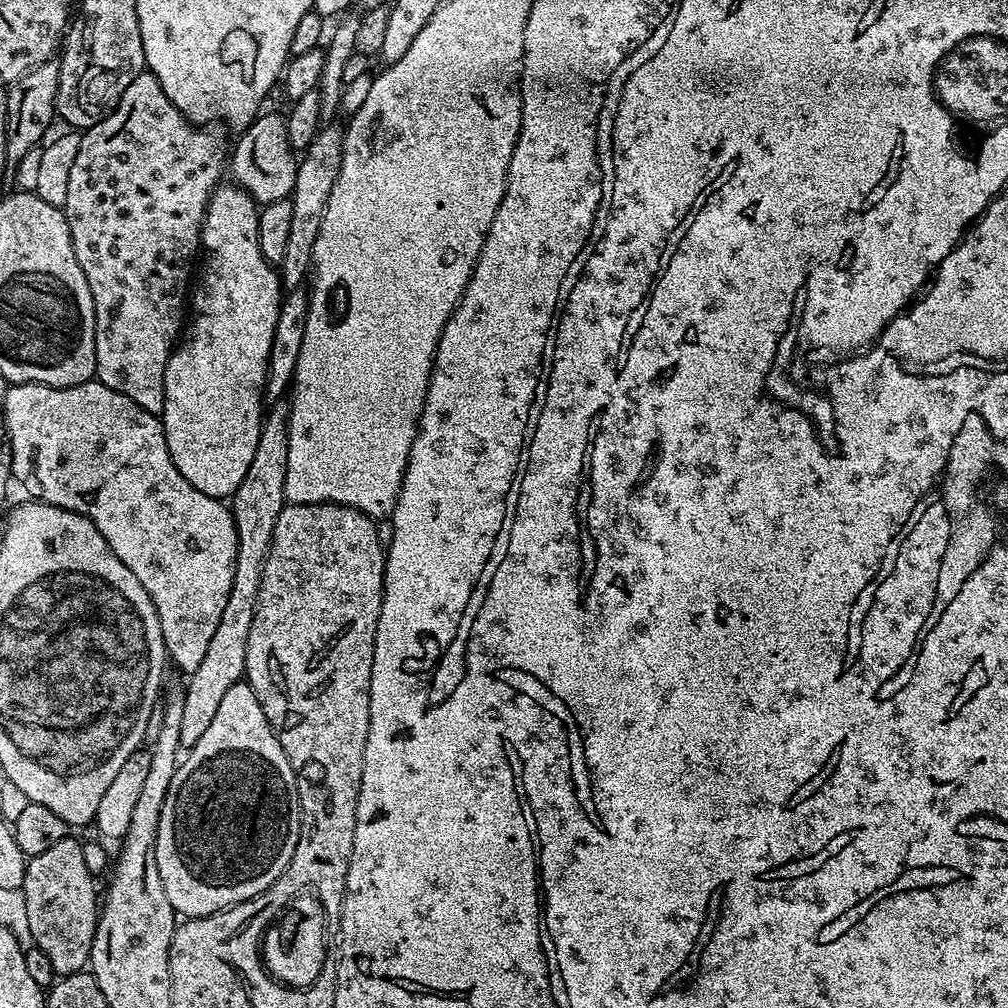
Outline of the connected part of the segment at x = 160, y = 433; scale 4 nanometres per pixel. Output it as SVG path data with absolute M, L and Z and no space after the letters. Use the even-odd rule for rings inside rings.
M93 378L73 388L51 388L45 384L14 384L7 389L2 409L9 445L12 447L12 476L31 499L41 504L58 506L85 516L106 538L110 550L142 582L146 594L156 607L162 626L167 659L177 664L179 671L191 674L198 670L226 598L234 582L234 566L238 550L238 534L231 507L208 508L210 498L202 490L194 490L174 466L166 446L164 421L142 410L126 394L110 390Z

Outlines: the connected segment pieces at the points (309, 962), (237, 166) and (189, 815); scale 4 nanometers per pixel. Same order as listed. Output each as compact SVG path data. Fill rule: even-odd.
M299 894L265 932L261 957L267 971L281 984L306 988L314 983L326 966L326 943L326 937L320 932L320 910L316 902Z
M265 111L252 121L250 127L243 129L236 140L236 145L230 148L231 179L243 188L257 205L273 204L279 200L291 197L296 166L297 153L292 151L290 138L286 138L286 119L276 112Z
M241 682L230 686L210 727L176 765L174 778L170 778L170 790L166 790L166 802L162 802L156 861L166 898L170 898L170 906L180 918L213 916L215 912L253 900L290 866L299 837L300 799L286 750L282 750L249 684Z

